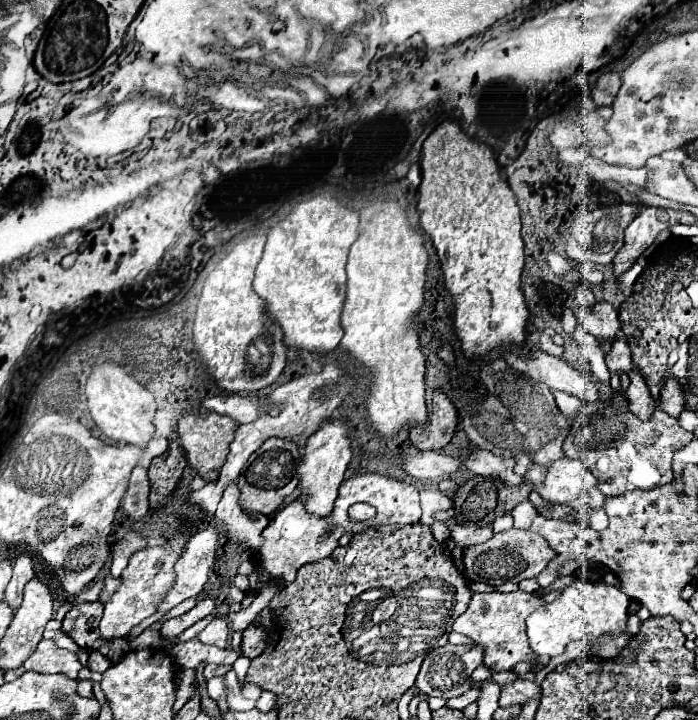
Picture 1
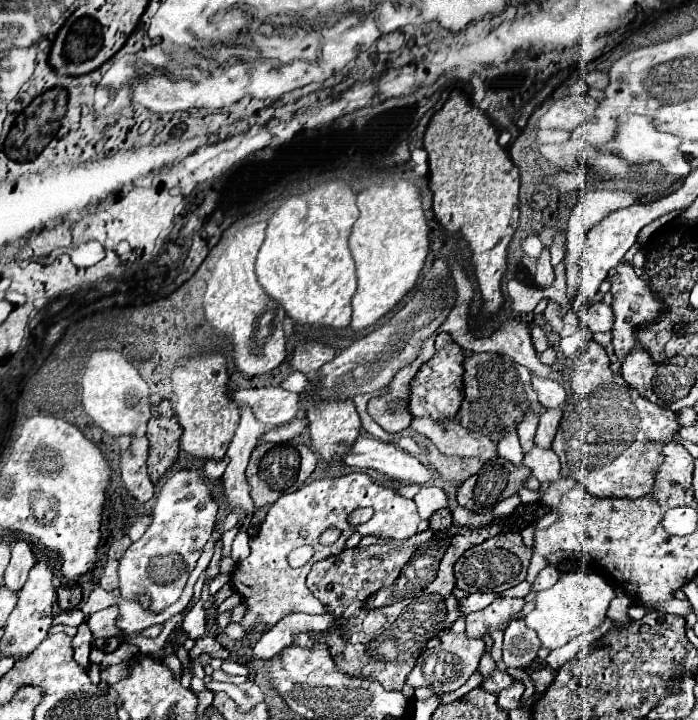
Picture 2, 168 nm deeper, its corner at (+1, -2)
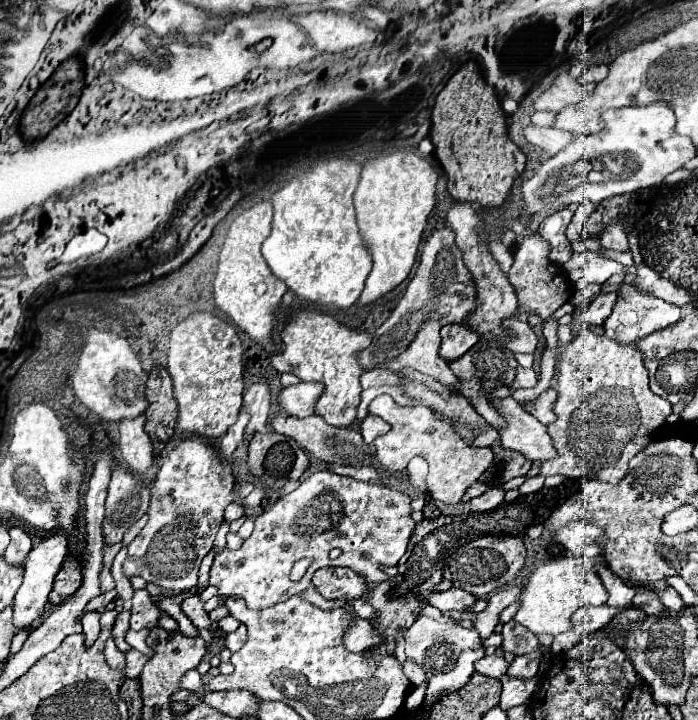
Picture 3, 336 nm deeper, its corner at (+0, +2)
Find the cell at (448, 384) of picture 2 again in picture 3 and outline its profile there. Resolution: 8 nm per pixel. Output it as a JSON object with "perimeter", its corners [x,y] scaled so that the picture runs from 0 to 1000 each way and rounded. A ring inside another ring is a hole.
{"perimeter":[[[652,449],[635,451],[632,454],[632,468],[635,468],[632,493],[640,501],[658,499],[663,490],[669,490],[686,474],[686,465],[675,454],[652,451]]]}

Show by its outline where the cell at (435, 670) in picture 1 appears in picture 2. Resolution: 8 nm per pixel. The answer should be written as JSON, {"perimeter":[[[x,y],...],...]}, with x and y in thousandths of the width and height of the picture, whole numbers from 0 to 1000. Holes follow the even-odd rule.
{"perimeter":[[[639,879],[630,885],[630,896],[610,901],[602,913],[596,926],[587,932],[585,938],[585,951],[587,954],[613,954],[616,960],[622,960],[625,965],[633,963],[645,963],[653,960],[656,954],[662,954],[670,940],[682,932],[688,913],[693,907],[693,890],[691,888],[670,888],[665,879],[650,882],[650,879]]]}

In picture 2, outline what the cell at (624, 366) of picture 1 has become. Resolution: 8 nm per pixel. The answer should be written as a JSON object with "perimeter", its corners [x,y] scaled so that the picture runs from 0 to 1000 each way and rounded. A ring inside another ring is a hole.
{"perimeter":[[[888,363],[883,371],[874,374],[871,388],[877,393],[877,410],[880,410],[880,421],[877,421],[877,432],[880,432],[880,457],[877,457],[877,476],[880,476],[880,488],[885,499],[894,499],[911,479],[908,471],[908,454],[934,446],[937,438],[943,438],[951,424],[937,413],[937,407],[928,401],[928,393],[920,390],[911,379],[905,365],[900,363]]]}

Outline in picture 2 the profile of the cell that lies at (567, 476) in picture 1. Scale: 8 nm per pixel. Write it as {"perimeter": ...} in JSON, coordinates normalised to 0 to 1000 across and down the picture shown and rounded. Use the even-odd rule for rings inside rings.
{"perimeter":[[[765,618],[765,624],[751,632],[751,646],[762,651],[762,660],[774,671],[797,671],[805,665],[802,638],[791,624],[774,624]]]}

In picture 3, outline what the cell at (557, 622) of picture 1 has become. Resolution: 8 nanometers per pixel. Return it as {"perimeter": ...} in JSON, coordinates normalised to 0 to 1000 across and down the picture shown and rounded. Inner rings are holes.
{"perimeter":[[[798,774],[787,782],[769,782],[761,801],[749,810],[749,821],[744,826],[744,849],[735,857],[761,879],[787,879],[798,882],[818,874],[818,854],[838,840],[864,840],[870,835],[870,821],[847,788],[835,774]]]}

